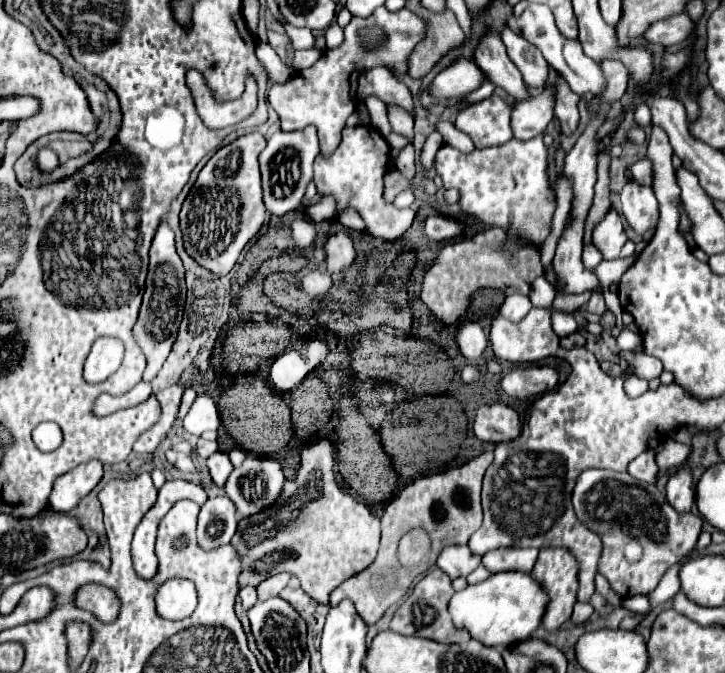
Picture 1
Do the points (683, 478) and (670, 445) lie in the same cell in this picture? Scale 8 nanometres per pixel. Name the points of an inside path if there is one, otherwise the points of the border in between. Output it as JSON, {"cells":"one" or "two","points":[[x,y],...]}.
{"cells":"two","points":[[670,472],[678,468],[682,463],[684,463],[684,461],[688,457]]}

